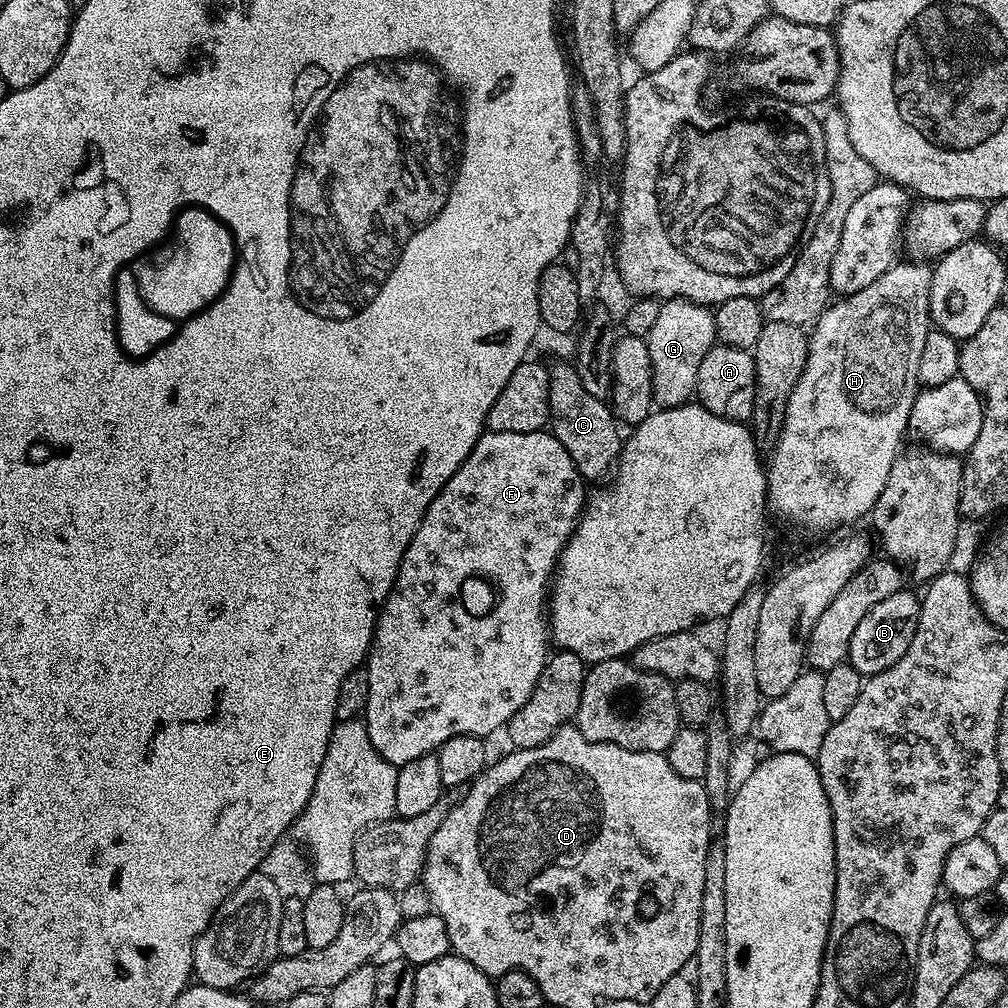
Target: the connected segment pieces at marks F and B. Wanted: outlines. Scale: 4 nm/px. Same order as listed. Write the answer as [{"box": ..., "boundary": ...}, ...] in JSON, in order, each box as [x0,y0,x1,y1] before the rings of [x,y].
[{"box":[362,430,586,766],"boundary":[[[485,430],[478,438],[474,450],[470,450],[466,462],[462,462],[462,466],[458,466],[458,470],[450,478],[450,482],[446,482],[446,486],[442,486],[442,490],[436,495],[434,502],[430,502],[430,506],[426,510],[422,522],[410,542],[410,546],[406,546],[406,554],[402,554],[402,562],[398,566],[396,581],[386,598],[383,608],[380,610],[380,616],[376,619],[376,632],[372,635],[372,646],[368,650],[368,659],[366,661],[366,669],[369,676],[369,700],[365,704],[362,719],[364,725],[368,727],[370,742],[374,742],[374,750],[378,750],[378,754],[382,754],[382,758],[386,758],[386,762],[397,766],[406,762],[414,762],[414,758],[433,755],[436,749],[442,747],[450,738],[461,736],[462,734],[488,738],[491,732],[496,732],[499,728],[501,731],[507,725],[510,717],[518,710],[522,710],[522,706],[526,706],[526,702],[530,698],[530,694],[534,690],[534,686],[538,682],[542,670],[548,665],[548,657],[550,655],[550,629],[548,627],[546,605],[550,599],[550,585],[553,583],[554,573],[560,563],[560,556],[564,552],[564,547],[568,544],[568,539],[572,537],[572,531],[576,529],[576,523],[580,521],[580,513],[584,510],[586,503],[586,491],[584,492],[584,487],[586,487],[585,481],[578,474],[578,470],[570,458],[570,454],[566,454],[566,446],[562,446],[562,442],[558,442],[558,438],[552,435],[551,431],[541,430],[531,432],[530,434],[506,434],[505,432],[490,432]]]},{"box":[847,590,921,677],"boundary":[[[901,590],[890,594],[890,598],[878,602],[878,606],[874,606],[874,610],[870,610],[870,614],[866,614],[862,622],[858,622],[854,638],[850,638],[847,663],[852,664],[862,677],[873,676],[894,666],[894,662],[898,662],[898,658],[906,654],[910,642],[914,642],[914,630],[918,630],[921,597],[908,591]]]}]

